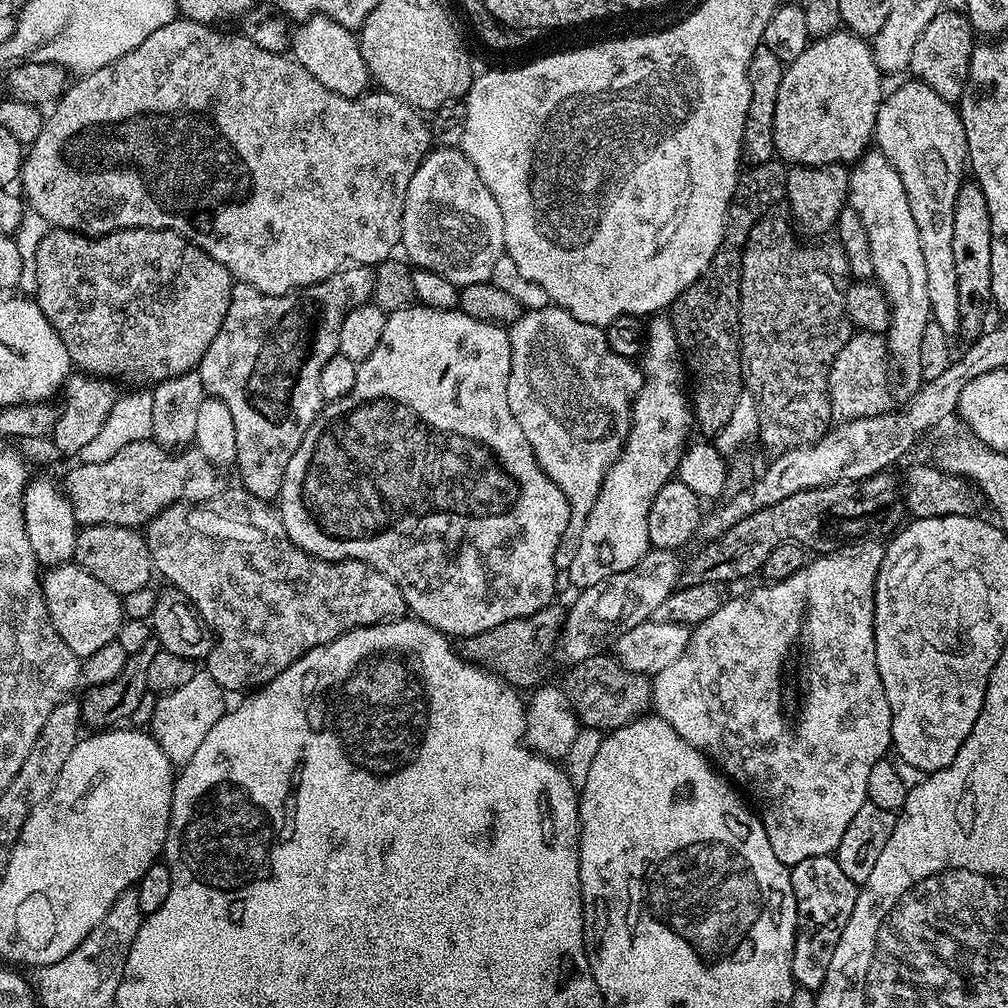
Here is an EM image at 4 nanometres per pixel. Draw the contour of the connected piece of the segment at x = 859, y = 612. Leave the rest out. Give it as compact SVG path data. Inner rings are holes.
M876 542L846 544L832 552L817 555L812 558L816 560L809 559L804 567L799 568L790 578L765 583L765 588L756 588L745 596L734 597L733 600L725 599L718 606L718 610L710 614L710 618L692 628L692 637L686 650L682 650L682 655L676 661L670 662L666 670L656 673L652 680L652 708L655 715L670 722L670 726L674 726L674 730L678 730L678 734L686 738L686 742L690 742L690 746L703 752L709 761L715 762L719 771L729 781L739 785L750 800L752 795L751 803L764 824L766 834L770 838L770 846L774 846L774 854L778 854L781 862L789 866L806 858L830 856L835 853L837 846L842 842L842 834L846 834L846 826L850 826L850 818L854 818L854 814L858 814L858 810L862 810L862 806L868 803L866 782L870 778L870 769L873 768L874 762L885 759L892 748L890 702L886 702L886 690L882 690L882 678L878 678L878 658L874 644L874 590L884 557L884 548L872 543ZM803 616L804 636L808 639L804 644L805 650L808 651L808 673L804 676L805 682L808 683L808 693L805 694L804 705L800 708L796 736L791 736L788 733L788 720L784 717L784 692L780 687L784 684L784 663L788 660L788 647L795 642L796 635L800 632L800 619Z

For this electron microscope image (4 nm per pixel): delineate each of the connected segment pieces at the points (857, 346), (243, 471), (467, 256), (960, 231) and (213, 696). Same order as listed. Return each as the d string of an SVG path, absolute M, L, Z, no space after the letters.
M867 330L857 331L848 341L842 350L838 350L838 358L830 366L828 375L828 401L832 407L833 417L837 421L857 420L858 418L870 418L883 412L893 411L892 404L892 376L888 373L890 369L890 357L888 354L887 339L879 332Z
M349 266L340 269L333 276L322 281L321 284L311 284L305 288L297 288L286 293L285 296L267 296L249 284L233 283L232 293L230 294L230 310L226 310L226 318L222 318L222 326L218 330L218 334L214 334L214 342L210 342L210 350L206 350L206 354L201 358L198 371L202 378L205 393L213 400L226 402L226 410L230 410L230 415L234 417L234 434L238 438L234 468L235 471L240 471L241 481L239 480L239 483L244 491L254 494L260 500L269 502L275 501L279 497L282 478L286 474L286 466L290 462L290 458L294 458L294 450L298 450L306 430L310 430L310 426L316 420L316 415L319 414L326 403L321 385L322 366L326 366L326 362L330 362L330 358L334 358L339 353L338 334L342 330L342 322L346 318L346 314L350 314L350 310L371 301L375 277L376 273L371 267Z
M437 147L414 170L406 190L400 239L403 255L416 268L434 270L459 289L491 281L494 262L506 254L502 210L459 148Z
M965 182L958 190L954 206L954 266L958 273L960 332L968 338L975 338L985 327L984 308L980 304L989 303L990 300L990 210L986 206L986 194L982 194L979 184L975 182Z
M197 670L185 686L163 693L157 699L159 701L152 710L148 728L175 767L184 767L186 762L194 758L195 751L202 746L202 741L209 734L211 727L227 711L228 702L225 699L227 697L224 688L218 686L218 682L207 670Z

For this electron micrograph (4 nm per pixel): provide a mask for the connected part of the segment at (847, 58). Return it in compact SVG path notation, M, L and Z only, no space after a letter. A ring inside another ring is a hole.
M837 30L828 36L813 39L802 51L802 54L785 67L782 74L782 86L778 86L778 103L774 105L774 146L776 147L776 156L788 166L798 164L843 164L851 166L855 164L865 152L869 151L874 140L876 119L878 118L878 110L882 99L880 79L882 79L880 67L874 62L871 43L865 37L855 36L853 32L847 30Z

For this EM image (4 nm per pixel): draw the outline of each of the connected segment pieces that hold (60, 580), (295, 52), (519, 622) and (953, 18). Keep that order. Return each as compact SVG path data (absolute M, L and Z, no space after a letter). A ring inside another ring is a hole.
M75 562L49 567L43 573L44 601L48 607L48 617L52 620L54 630L81 658L102 650L102 646L115 641L118 630L126 619L122 597L110 586L98 582L94 574L81 568Z
M309 16L297 23L290 36L290 52L326 90L334 90L339 96L363 96L370 88L368 67L362 59L359 39L353 29L342 26L325 16Z
M559 602L548 604L542 610L534 610L526 618L510 618L510 622L502 622L502 626L494 626L494 630L486 630L482 634L463 637L459 641L458 651L464 659L497 676L503 676L509 684L517 689L532 690L541 683L540 671L544 663L555 653L560 642L560 631L564 629L566 615L565 605Z
M940 11L927 24L926 30L922 30L918 43L914 45L914 50L910 53L908 72L915 79L930 86L930 90L934 90L934 94L942 94L942 98L958 102L962 98L964 87L968 81L968 67L974 47L974 33L967 15L963 11L948 11Z

